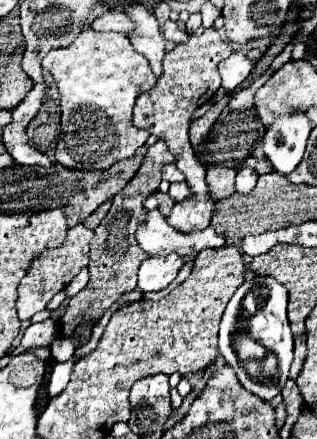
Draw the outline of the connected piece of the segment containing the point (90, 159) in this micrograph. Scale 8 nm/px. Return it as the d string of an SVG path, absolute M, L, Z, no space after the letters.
M84 30L70 46L50 50L44 60L42 68L48 70L58 86L60 92L60 106L62 106L62 122L60 122L60 138L56 144L56 162L66 168L88 168L88 170L104 170L110 168L114 162L132 156L150 136L146 130L138 130L132 126L132 108L140 90L150 90L156 82L148 60L138 54L122 32L96 32Z

